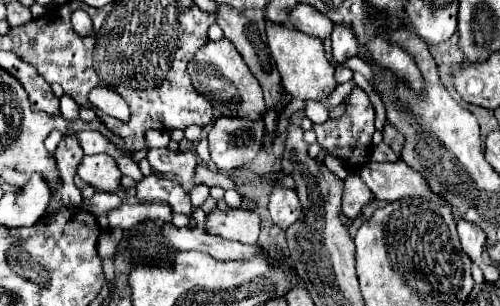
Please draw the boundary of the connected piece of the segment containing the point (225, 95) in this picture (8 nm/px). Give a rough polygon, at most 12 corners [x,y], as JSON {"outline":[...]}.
{"outline":[[228,39],[188,65],[224,117],[262,119],[262,87]]}

